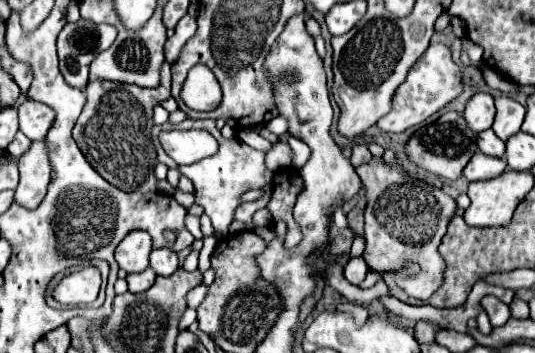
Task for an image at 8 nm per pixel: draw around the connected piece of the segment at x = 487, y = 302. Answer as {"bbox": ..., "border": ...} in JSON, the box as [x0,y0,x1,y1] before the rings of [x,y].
{"bbox":[482,296,510,326],"border":[[[484,296],[482,298],[482,306],[484,306],[486,314],[490,316],[492,326],[504,326],[510,320],[510,308],[504,302],[500,302],[498,298]]]}

